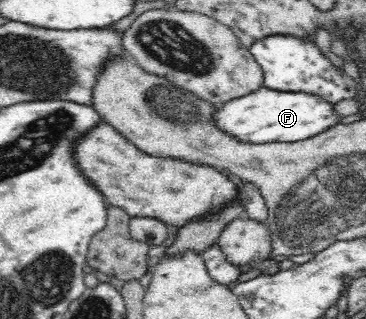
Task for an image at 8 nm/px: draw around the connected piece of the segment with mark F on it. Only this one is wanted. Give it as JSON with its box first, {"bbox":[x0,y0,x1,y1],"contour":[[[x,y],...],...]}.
{"bbox":[216,87,342,144],"contour":[[[264,87],[254,94],[230,100],[223,106],[216,114],[217,126],[230,132],[230,135],[235,135],[238,140],[251,144],[298,142],[342,124],[342,117],[335,112],[336,105],[316,94],[306,92],[279,92]]]}

